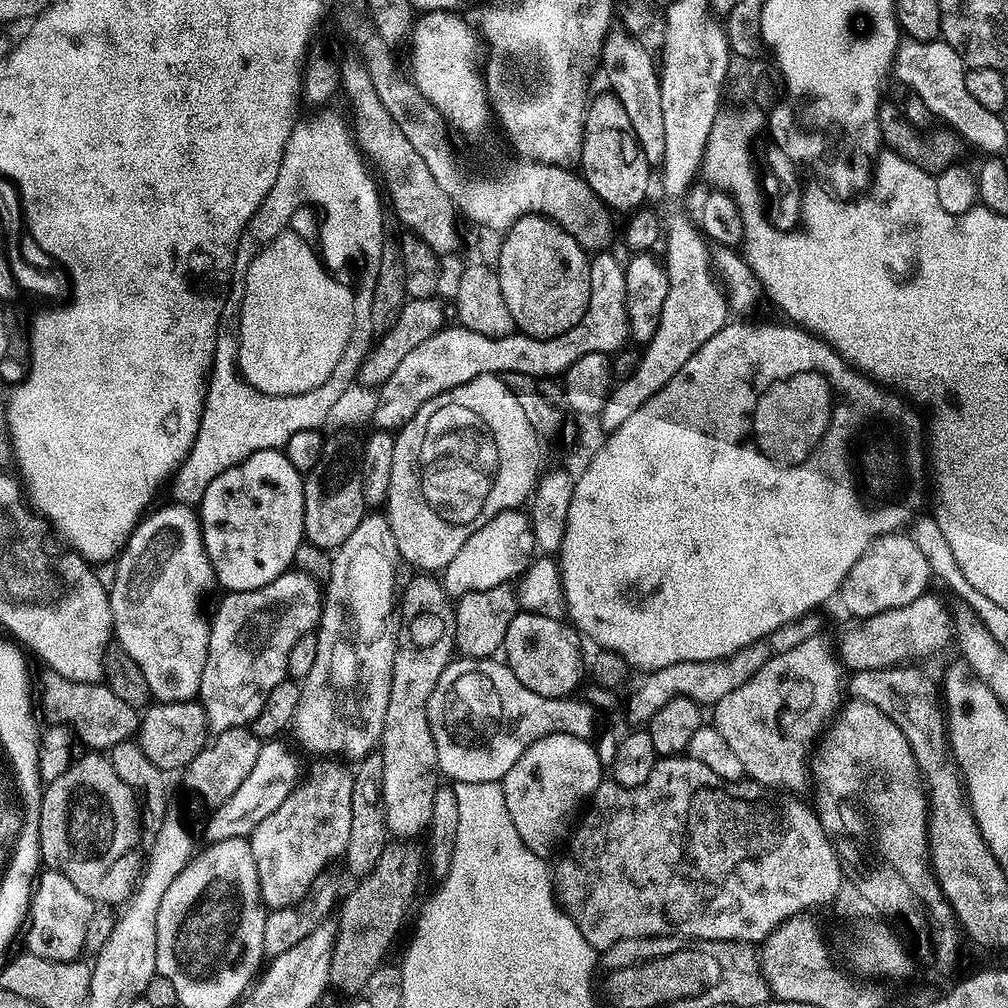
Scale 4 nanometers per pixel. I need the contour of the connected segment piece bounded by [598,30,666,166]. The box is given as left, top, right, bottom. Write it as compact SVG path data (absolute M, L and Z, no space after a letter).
M627 30L609 31L604 38L604 46L600 49L599 63L604 63L604 76L608 79L607 87L612 95L622 102L626 115L630 117L630 126L634 126L634 134L642 146L642 154L646 154L649 165L660 166L666 154L666 126L662 119L662 90L660 89L660 73L657 61L651 56L637 37Z

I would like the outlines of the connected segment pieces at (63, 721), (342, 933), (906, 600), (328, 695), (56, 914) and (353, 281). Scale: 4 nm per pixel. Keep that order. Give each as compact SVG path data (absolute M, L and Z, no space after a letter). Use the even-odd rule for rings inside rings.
M44 670L38 684L38 712L48 719L49 725L63 725L74 733L77 741L81 740L88 750L109 750L116 743L131 740L139 733L141 713L130 702L122 702L114 690L110 690L103 682L91 684L90 682L74 682L70 678L62 678L62 674L51 670Z
M390 840L385 846L378 862L365 877L359 879L356 885L344 899L341 899L336 914L336 938L334 954L331 955L329 985L352 998L361 995L370 980L370 976L379 969L394 938L397 936L402 922L412 904L420 882L420 870L424 868L424 850L414 840Z
M911 535L883 536L854 564L850 574L846 574L838 593L838 600L844 603L845 610L852 615L850 617L868 617L911 604L929 591L928 583L933 583L933 580L930 563L918 550Z
M383 511L365 514L362 522L354 526L354 534L350 534L350 538L346 538L346 542L342 542L342 546L335 549L331 557L331 567L326 572L328 584L326 580L323 589L324 610L315 631L318 654L310 674L306 674L302 681L294 721L294 732L300 735L301 742L320 752L318 754L331 754L356 762L380 743L386 722L386 702L390 702L390 682L398 635L396 571L399 568L402 568L402 561L398 554L398 542L394 542L394 530L390 530L390 522Z
M44 870L39 873L27 902L26 927L22 937L27 951L38 958L74 960L85 951L86 925L89 923L94 902L74 886L61 872Z
M316 116L313 120L306 121L305 124L304 121L297 123L296 129L292 131L286 142L286 150L282 154L282 166L278 166L278 178L274 178L274 186L270 190L270 194L256 213L259 216L288 216L288 218L280 226L279 236L270 242L272 248L268 248L268 252L264 252L264 256L260 256L260 260L256 260L256 264L252 264L252 272L248 272L248 300L244 300L244 317L240 319L244 324L244 329L240 331L244 335L244 352L240 352L240 356L244 356L244 372L248 372L248 376L252 376L252 384L260 384L260 388L268 388L268 392L300 392L300 388L312 388L312 384L320 384L320 380L324 380L324 376L328 376L328 372L332 372L332 364L336 364L336 360L340 360L340 352L344 352L344 348L348 348L349 340L352 340L352 334L356 330L356 313L352 306L349 286L358 285L360 280L370 280L370 278L356 278L356 268L378 268L378 266L332 266L326 258L326 240L318 240L317 252L315 247L312 249L308 245L308 240L304 237L319 238L324 233L326 216L386 216L382 209L382 198L377 181L364 157L361 156L360 149L354 143L354 136L349 125L345 121L343 124L336 116ZM298 202L304 202L302 205L304 214L310 212L310 208L316 208L316 212L320 212L320 214L290 216L292 208Z

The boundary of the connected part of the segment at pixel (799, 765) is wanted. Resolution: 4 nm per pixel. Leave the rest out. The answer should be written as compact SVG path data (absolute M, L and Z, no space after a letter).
M824 634L811 636L806 638L806 642L798 642L794 650L769 655L767 662L746 682L742 682L738 690L730 690L726 698L719 700L714 706L714 727L718 734L722 734L722 738L726 738L730 750L738 754L749 777L753 776L758 783L768 788L785 788L792 792L788 794L798 794L794 792L802 791L808 784L808 755L812 752L816 735L823 730L828 719L831 721L841 711L840 687L845 687L845 676L833 642L831 644Z

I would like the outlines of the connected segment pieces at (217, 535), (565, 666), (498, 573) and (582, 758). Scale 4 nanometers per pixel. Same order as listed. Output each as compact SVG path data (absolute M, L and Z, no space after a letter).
M271 448L270 450L255 452L254 454L250 454L250 458L246 458L242 463L226 469L222 474L218 474L218 478L214 478L214 482L210 482L210 486L206 486L206 494L200 499L198 505L198 515L200 517L200 529L204 535L204 549L212 563L212 575L215 583L217 585L221 584L224 590L228 592L258 590L262 586L274 582L274 578L278 578L283 572L289 571L294 564L295 551L298 550L300 544L305 543L304 476L290 464L283 451Z
M521 610L514 622L510 622L510 630L506 630L502 656L526 690L559 700L575 693L572 691L579 686L580 675L586 672L586 658L584 662L580 639L581 633L571 623Z
M519 509L504 511L466 540L453 561L443 569L440 578L449 599L457 600L466 593L493 589L494 586L509 583L514 577L517 579L525 573L533 561L537 547L531 519L527 513L522 513Z
M569 732L550 734L530 745L522 754L522 758L518 758L514 766L510 766L510 770L503 778L506 810L510 810L514 830L518 830L518 838L522 838L522 842L534 854L545 858L551 857L551 852L556 847L559 849L573 831L574 820L571 820L571 816L575 817L585 807L586 801L596 793L602 773L600 773L600 756L590 741L591 739L582 736L571 736Z

